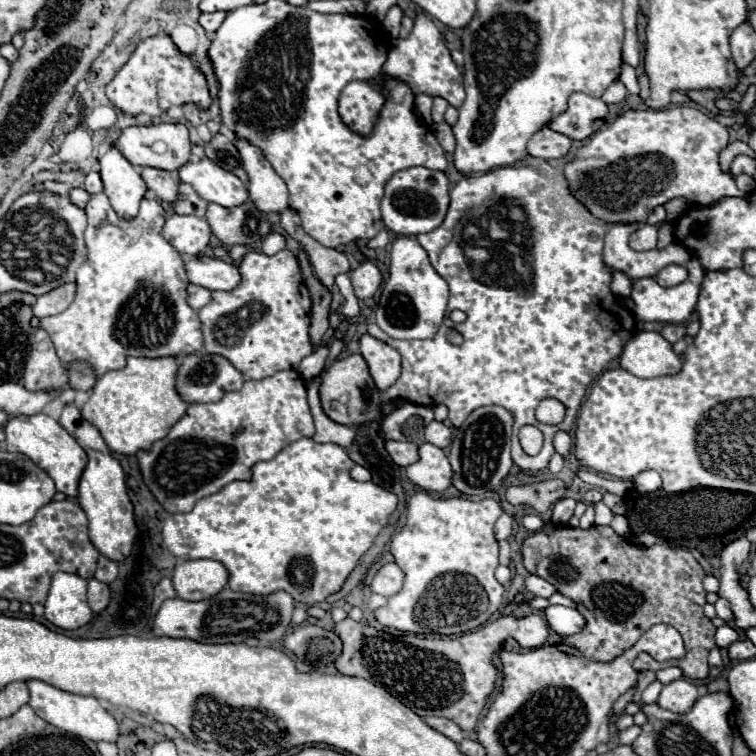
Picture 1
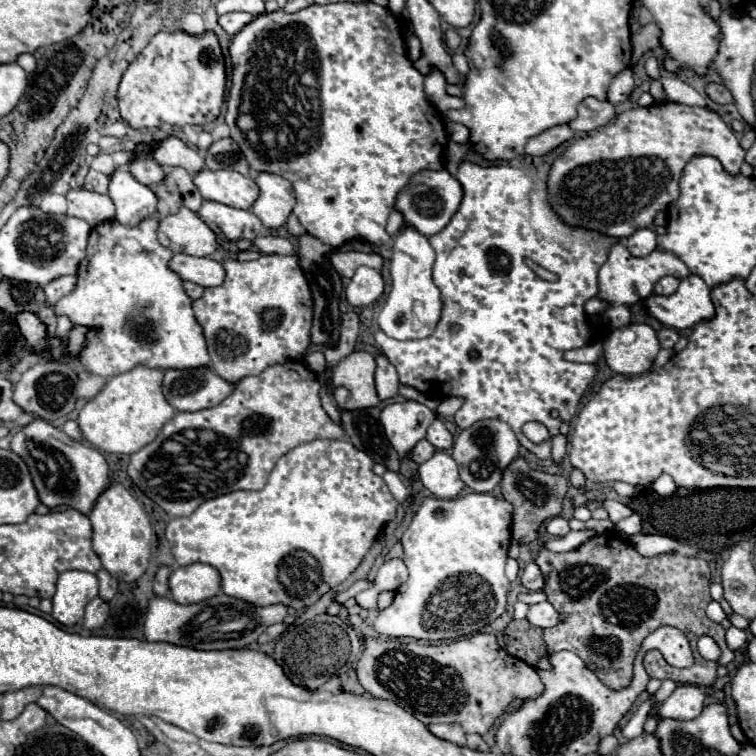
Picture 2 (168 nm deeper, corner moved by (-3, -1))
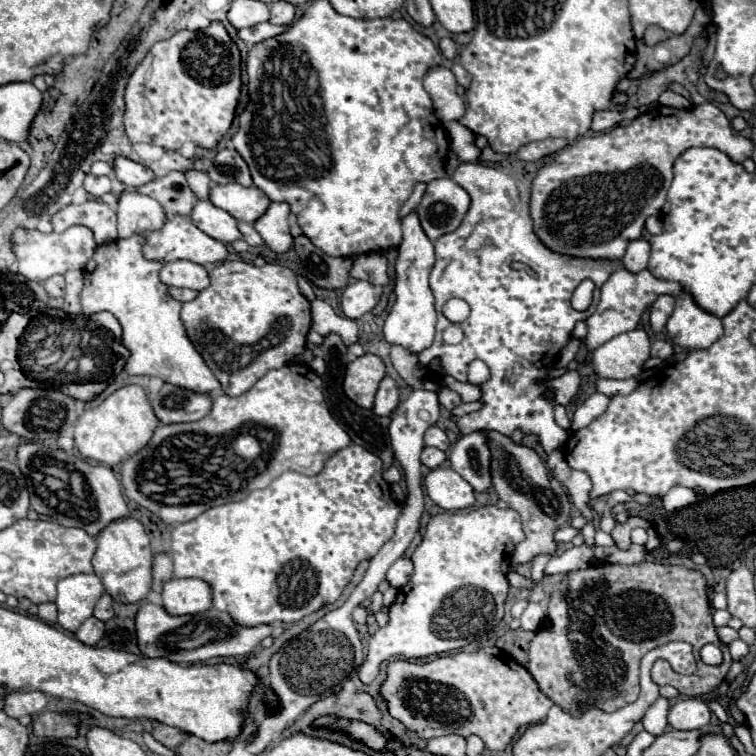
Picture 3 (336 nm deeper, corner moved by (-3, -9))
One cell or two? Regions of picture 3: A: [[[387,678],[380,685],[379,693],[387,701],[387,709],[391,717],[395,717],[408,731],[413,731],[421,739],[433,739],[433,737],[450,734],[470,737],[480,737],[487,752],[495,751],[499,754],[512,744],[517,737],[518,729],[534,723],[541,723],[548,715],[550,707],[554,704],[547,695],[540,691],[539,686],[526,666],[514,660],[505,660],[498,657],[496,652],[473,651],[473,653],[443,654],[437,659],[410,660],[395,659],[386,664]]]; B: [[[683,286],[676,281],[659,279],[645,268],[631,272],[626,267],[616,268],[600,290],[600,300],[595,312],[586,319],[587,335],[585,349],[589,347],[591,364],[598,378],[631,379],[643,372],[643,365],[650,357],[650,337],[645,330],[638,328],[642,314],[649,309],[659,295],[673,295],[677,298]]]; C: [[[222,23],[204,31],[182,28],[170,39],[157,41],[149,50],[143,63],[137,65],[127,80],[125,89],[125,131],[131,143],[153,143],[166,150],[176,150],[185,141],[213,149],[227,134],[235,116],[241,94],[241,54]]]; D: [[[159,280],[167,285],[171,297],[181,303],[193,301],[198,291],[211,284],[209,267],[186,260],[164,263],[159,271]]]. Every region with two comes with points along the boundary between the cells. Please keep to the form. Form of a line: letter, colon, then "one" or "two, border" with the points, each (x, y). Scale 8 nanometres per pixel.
A: one
B: two, border (637, 328), (621, 332), (590, 351)
C: one
D: two, border (169, 288), (176, 286), (197, 291)

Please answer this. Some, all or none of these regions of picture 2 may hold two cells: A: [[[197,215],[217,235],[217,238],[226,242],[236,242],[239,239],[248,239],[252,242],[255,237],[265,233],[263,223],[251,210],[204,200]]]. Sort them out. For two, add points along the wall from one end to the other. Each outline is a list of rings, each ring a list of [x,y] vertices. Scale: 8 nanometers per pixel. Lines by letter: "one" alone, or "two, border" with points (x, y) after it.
A: one

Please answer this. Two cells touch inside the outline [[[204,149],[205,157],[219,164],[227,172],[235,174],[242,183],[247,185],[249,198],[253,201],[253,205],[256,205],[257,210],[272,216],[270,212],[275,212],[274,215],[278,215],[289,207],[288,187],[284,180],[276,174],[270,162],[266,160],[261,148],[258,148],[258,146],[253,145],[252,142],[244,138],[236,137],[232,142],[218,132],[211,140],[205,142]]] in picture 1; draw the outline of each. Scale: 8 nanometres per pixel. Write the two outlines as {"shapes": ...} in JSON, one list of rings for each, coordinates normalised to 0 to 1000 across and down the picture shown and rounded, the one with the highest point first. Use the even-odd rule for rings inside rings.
{"shapes":[[[[288,175],[283,181],[271,188],[271,208],[280,214],[290,217],[294,224],[311,230],[320,242],[328,245],[329,234],[323,225],[319,214],[317,202],[312,197],[311,190],[295,177]]],[[[312,181],[308,190],[328,230],[327,254],[340,278],[354,286],[360,286],[357,280],[368,284],[378,278],[382,274],[381,247],[352,212],[347,197],[323,183]]]]}

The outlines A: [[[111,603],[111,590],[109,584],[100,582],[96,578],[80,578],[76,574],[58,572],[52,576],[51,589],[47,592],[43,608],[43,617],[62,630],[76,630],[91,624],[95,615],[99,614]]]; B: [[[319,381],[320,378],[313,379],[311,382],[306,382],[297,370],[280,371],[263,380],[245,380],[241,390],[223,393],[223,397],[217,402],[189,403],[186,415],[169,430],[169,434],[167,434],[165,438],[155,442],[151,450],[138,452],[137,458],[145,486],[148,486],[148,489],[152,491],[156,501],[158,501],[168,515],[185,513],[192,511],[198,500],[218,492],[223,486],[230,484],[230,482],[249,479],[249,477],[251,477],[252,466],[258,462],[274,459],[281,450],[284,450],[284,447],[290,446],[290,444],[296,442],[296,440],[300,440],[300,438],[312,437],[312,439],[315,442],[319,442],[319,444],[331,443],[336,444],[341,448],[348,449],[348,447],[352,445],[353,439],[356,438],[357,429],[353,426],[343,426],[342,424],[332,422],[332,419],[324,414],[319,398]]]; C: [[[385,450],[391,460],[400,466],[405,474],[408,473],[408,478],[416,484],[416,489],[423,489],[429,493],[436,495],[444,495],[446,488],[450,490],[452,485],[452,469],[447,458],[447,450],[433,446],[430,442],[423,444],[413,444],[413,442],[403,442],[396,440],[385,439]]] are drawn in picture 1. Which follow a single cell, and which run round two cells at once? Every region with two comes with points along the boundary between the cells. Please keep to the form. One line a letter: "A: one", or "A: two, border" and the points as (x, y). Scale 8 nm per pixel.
A: two, border (87, 579), (86, 600), (89, 608), (95, 614)
B: two, border (308, 382), (306, 400), (314, 427), (313, 436)
C: two, border (418, 445), (417, 459), (402, 470)

